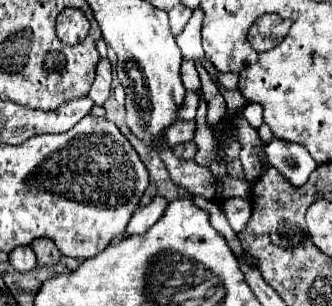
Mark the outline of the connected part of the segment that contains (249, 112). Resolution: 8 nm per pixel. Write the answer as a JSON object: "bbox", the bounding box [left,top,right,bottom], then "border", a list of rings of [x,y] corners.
{"bbox":[242,103,263,129],"border":[[[248,103],[247,106],[245,107],[242,115],[250,125],[258,129],[262,124],[263,124],[263,108],[260,104],[256,103]]]}

